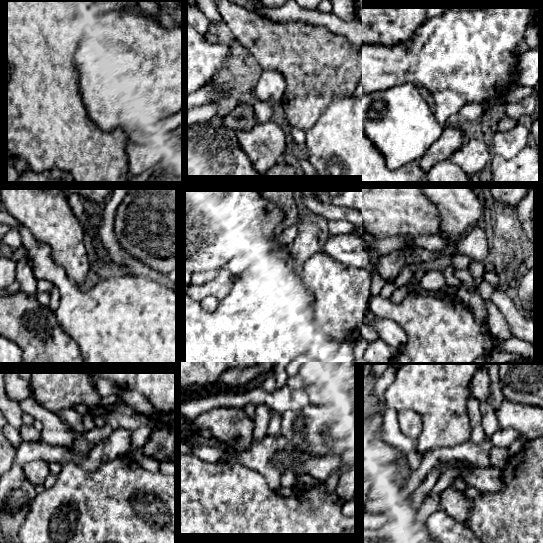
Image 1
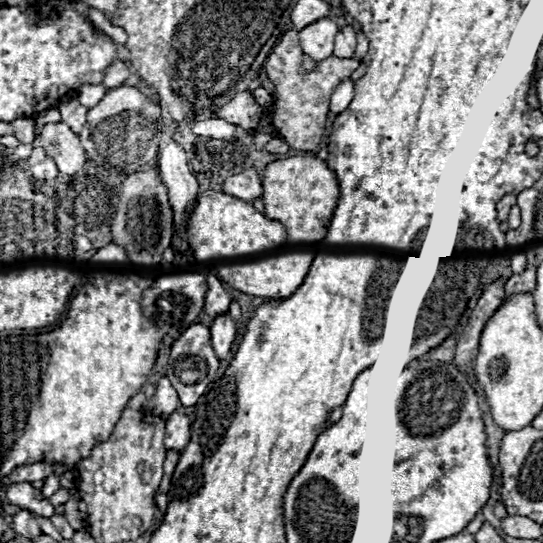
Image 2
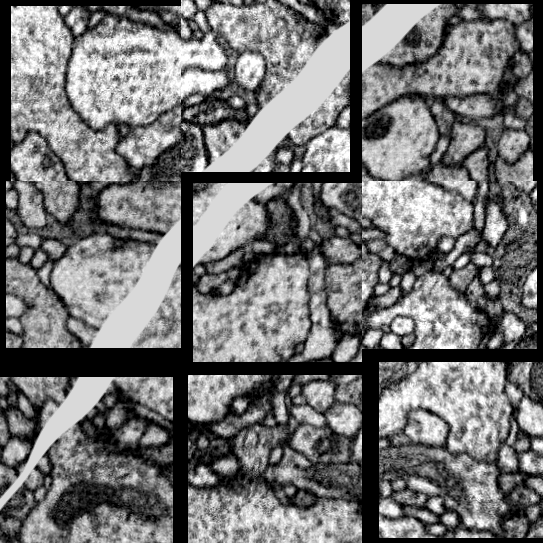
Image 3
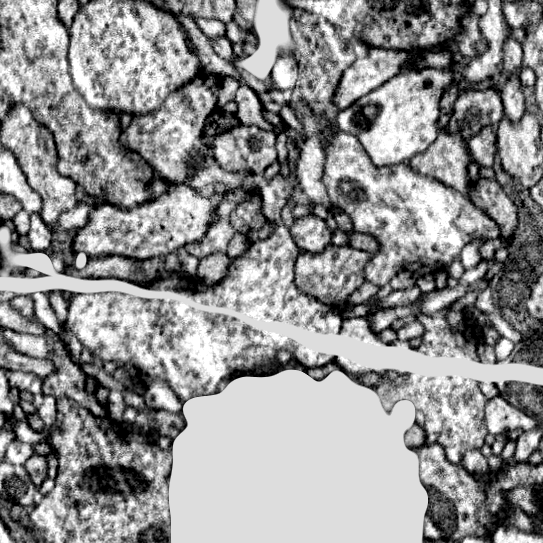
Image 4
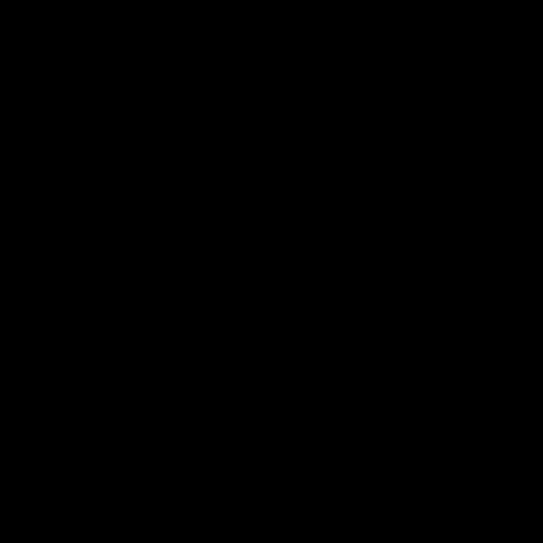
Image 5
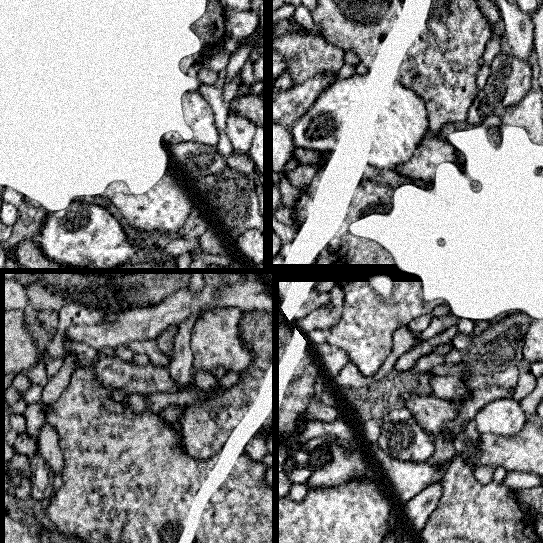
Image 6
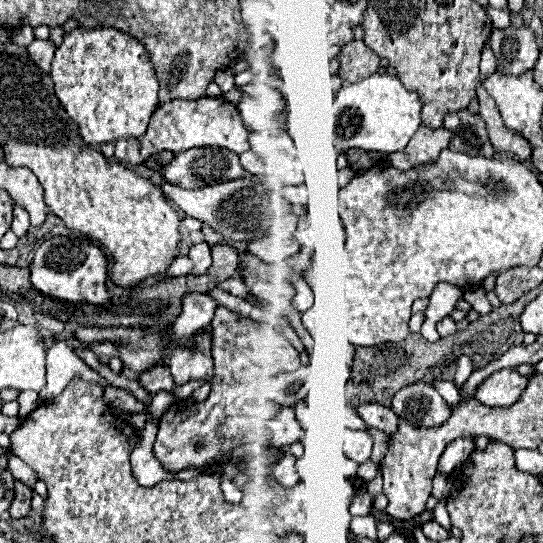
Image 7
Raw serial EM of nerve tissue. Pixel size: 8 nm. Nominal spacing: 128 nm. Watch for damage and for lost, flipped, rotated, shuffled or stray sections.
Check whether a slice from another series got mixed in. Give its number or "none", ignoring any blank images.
2

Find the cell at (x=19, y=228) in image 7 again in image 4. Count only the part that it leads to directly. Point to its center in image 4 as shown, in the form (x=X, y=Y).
(x=8, y=207)

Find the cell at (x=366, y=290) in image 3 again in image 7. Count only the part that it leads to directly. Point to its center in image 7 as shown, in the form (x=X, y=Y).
(x=263, y=279)

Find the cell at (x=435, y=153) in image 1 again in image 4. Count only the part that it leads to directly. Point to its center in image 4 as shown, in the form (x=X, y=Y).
(x=474, y=109)

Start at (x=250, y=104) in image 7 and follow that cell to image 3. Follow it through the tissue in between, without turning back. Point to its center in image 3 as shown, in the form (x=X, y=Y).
(x=474, y=55)

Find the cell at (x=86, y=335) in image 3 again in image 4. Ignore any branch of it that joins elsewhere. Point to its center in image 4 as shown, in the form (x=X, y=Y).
(x=80, y=352)

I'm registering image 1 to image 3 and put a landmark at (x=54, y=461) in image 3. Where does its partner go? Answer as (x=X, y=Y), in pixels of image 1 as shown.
(x=55, y=461)

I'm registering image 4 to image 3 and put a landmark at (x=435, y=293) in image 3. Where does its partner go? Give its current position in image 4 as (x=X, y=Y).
(x=440, y=298)

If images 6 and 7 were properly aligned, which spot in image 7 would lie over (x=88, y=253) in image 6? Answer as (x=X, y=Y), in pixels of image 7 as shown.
(x=88, y=280)

